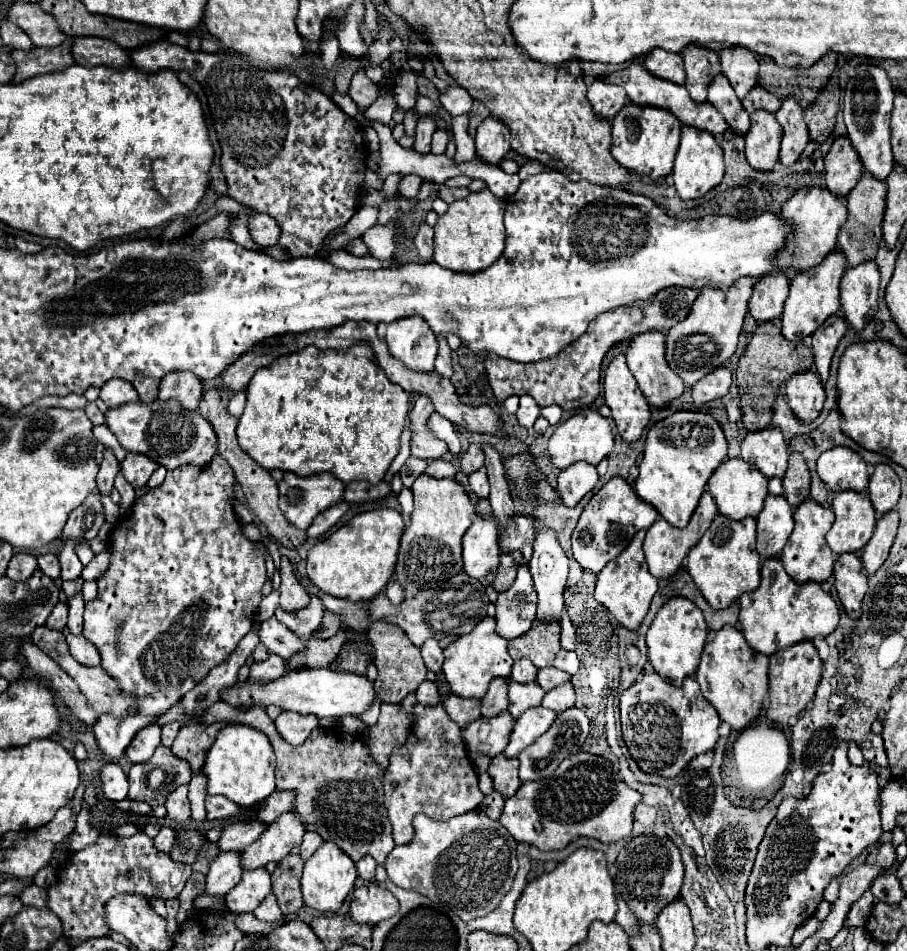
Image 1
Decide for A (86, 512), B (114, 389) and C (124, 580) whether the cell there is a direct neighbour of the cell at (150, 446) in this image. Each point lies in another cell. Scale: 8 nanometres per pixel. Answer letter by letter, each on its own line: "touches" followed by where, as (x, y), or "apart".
A: apart
B: touches (124, 404)
C: touches (192, 464)

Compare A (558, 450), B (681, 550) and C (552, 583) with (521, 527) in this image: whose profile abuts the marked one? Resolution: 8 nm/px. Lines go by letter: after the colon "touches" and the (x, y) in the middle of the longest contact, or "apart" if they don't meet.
A: apart
B: apart
C: touches (532, 542)

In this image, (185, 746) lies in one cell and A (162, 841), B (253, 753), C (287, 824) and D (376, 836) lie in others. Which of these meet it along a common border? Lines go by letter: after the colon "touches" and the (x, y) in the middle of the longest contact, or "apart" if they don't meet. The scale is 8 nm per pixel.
A: apart
B: touches (211, 745)
C: apart
D: touches (210, 723)

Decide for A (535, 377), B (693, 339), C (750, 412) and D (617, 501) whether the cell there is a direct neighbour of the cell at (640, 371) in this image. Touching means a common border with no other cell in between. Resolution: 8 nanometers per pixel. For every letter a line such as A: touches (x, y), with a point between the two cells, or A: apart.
A: touches (646, 332)
B: touches (669, 365)
C: apart
D: apart

